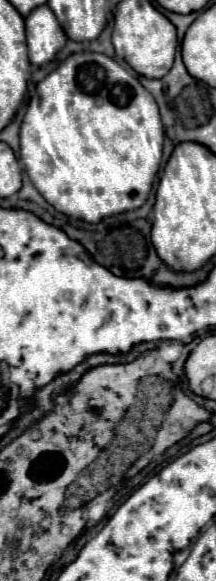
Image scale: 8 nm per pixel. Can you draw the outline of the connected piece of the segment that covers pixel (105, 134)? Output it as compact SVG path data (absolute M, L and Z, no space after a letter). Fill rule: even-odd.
M81 51L81 53L69 55L65 61L61 61L57 65L55 71L51 71L43 81L39 81L37 83L37 99L33 99L29 103L27 113L23 117L23 123L21 123L21 163L23 163L23 169L29 175L29 179L33 181L35 189L57 211L61 211L61 213L65 213L65 215L69 215L73 219L87 221L87 223L97 223L103 217L141 207L145 203L145 199L147 199L147 195L151 191L153 179L155 179L155 175L159 171L161 149L163 149L163 123L161 123L161 117L159 117L157 103L153 101L153 95L139 83L139 79L129 75L115 59L111 59L109 55L103 55L103 53L93 53L93 51Z

